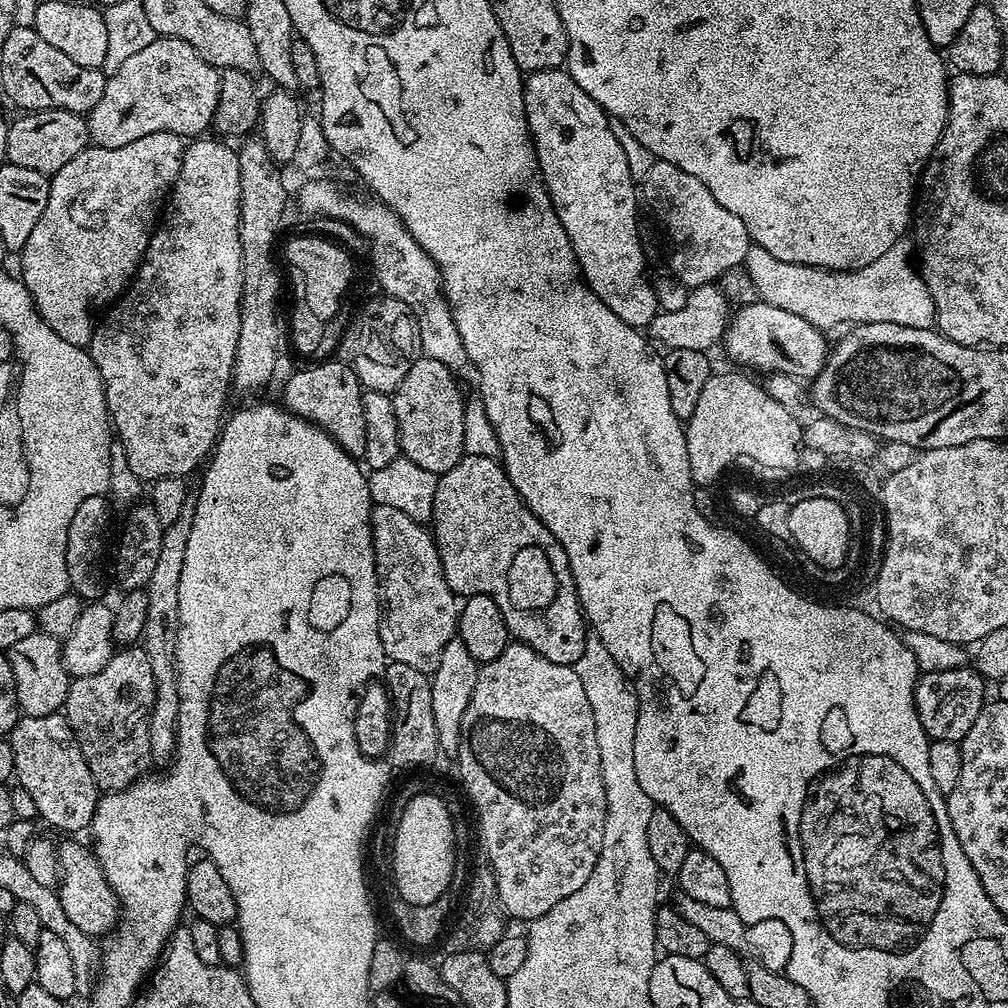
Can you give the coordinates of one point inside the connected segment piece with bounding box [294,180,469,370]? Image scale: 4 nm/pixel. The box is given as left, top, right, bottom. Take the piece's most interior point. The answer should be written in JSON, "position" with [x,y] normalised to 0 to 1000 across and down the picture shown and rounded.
{"position":[401,269]}

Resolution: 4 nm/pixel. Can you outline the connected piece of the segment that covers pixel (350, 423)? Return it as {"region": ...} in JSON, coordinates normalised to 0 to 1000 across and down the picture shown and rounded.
{"region":[[[322,356],[320,359],[311,360],[311,365],[302,365],[299,369],[292,370],[282,381],[280,401],[286,408],[308,418],[314,425],[320,427],[323,432],[329,433],[331,438],[335,438],[335,442],[339,442],[339,446],[343,446],[343,450],[357,454],[360,453],[363,446],[363,411],[359,411],[361,389],[348,360],[341,358],[340,361],[339,358],[333,356]]]}

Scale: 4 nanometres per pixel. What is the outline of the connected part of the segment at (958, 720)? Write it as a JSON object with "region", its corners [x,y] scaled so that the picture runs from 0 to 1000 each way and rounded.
{"region":[[[964,661],[916,668],[909,677],[909,707],[922,735],[951,736],[958,728],[962,728],[966,712],[970,712],[978,697],[976,682],[978,682],[976,672]]]}

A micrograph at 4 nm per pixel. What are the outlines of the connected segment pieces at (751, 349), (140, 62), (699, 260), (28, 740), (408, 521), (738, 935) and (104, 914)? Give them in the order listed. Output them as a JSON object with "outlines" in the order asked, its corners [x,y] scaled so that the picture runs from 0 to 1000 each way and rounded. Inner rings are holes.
{"outlines":[[[[757,300],[749,301],[731,310],[729,307],[725,311],[722,324],[718,326],[716,346],[730,360],[727,362],[739,366],[751,365],[757,371],[775,369],[791,375],[805,375],[813,371],[823,348],[823,337],[817,334],[820,332],[800,319],[800,315],[784,312],[784,308],[776,308]]],[[[156,36],[149,46],[125,58],[121,65],[110,68],[97,105],[93,105],[85,115],[88,140],[96,147],[116,147],[129,145],[129,141],[137,141],[137,137],[145,137],[145,133],[158,131],[168,131],[180,137],[201,136],[210,126],[212,109],[216,105],[218,73],[219,68],[208,65],[208,62],[204,62],[204,58],[200,58],[188,42],[181,42],[181,38]]],[[[648,158],[633,187],[638,201],[639,198],[643,201],[644,208],[663,233],[663,242],[667,245],[663,254],[666,273],[672,274],[684,288],[713,279],[713,274],[737,263],[744,245],[740,224],[711,200],[708,192],[704,192],[688,173],[681,173],[672,163]]],[[[60,706],[45,710],[21,709],[10,727],[14,744],[15,777],[30,788],[36,801],[36,809],[60,827],[79,827],[91,816],[97,783],[81,752],[81,744]]],[[[372,501],[369,506],[369,541],[373,551],[373,573],[379,614],[377,632],[382,652],[388,657],[399,657],[399,661],[411,661],[411,665],[425,669],[432,663],[442,637],[453,630],[454,592],[446,585],[438,569],[438,558],[433,545],[432,535],[422,521],[417,520],[407,510],[399,510],[392,502]]],[[[678,887],[672,890],[672,893],[669,893],[669,900],[678,907],[681,915],[692,919],[692,923],[700,927],[703,935],[724,938],[724,942],[733,944],[735,948],[745,950],[756,958],[760,958],[760,962],[778,964],[781,961],[784,946],[788,942],[788,931],[784,931],[784,923],[780,920],[780,915],[772,915],[772,911],[760,911],[756,915],[738,917],[727,901],[699,899],[696,895],[688,895],[688,891]]],[[[63,831],[59,834],[56,850],[60,856],[58,888],[63,905],[69,915],[77,919],[82,927],[92,931],[104,928],[116,916],[119,908],[119,894],[113,883],[105,875],[101,859],[95,854],[95,847],[86,836],[78,837],[78,832]]]]}

